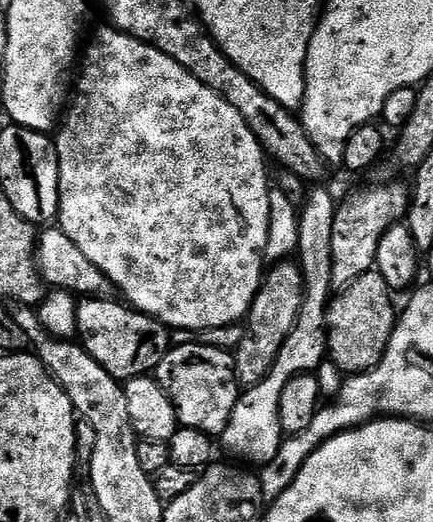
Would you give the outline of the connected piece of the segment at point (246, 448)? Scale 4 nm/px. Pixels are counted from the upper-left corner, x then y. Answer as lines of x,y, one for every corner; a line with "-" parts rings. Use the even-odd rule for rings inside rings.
315,186
315,188
306,193
305,203
302,208
298,209
297,212
297,223
300,228
300,238
299,238
299,247
297,251
297,263
299,269
303,272
303,305
301,306
301,310
297,314
297,322
293,326
293,330
290,334
285,338
285,346
281,346
281,354
277,354
277,362
273,362
273,370
269,370
269,374
265,378
261,378
261,382
257,382
256,384
244,387
239,394
239,400
233,406
233,414
229,418
229,426
225,426
225,430
223,431
223,435
221,437
221,448
228,452
231,457
236,461
242,462
247,466
255,466
251,464
256,464
256,466
262,466
264,464
268,464
269,462
273,462
273,458
277,455
277,450
283,445
283,441
285,439
285,433
283,427
281,426
281,414
279,411
281,410
281,394
285,390
285,385
289,383
293,378
297,378
301,374
305,374
306,372
310,372
315,374
319,367
323,364
324,361
328,359
329,353
327,351
327,306
331,303
333,299
333,289
331,286
331,282
333,280
333,218
335,217
335,210
337,207
337,200
335,201
333,197
331,197
331,192
327,188
319,188
323,186

